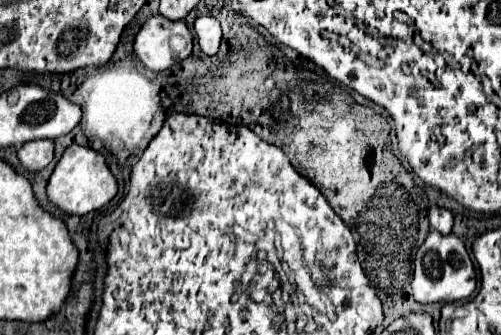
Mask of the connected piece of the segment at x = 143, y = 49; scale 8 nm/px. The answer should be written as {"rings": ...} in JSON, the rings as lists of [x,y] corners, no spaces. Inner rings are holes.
{"rings":[[[164,16],[150,18],[134,40],[134,54],[152,72],[164,72],[188,58],[192,34],[184,20],[172,22]],[[176,56],[176,60],[174,60]]]}

